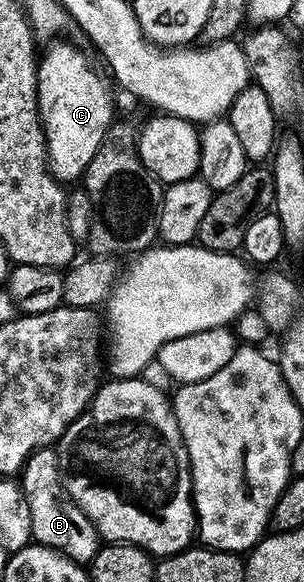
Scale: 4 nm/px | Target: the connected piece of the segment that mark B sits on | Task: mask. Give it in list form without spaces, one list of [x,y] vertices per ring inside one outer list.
[[[53,449],[38,451],[30,458],[29,465],[20,476],[22,490],[28,496],[29,507],[32,508],[34,542],[45,550],[54,550],[71,558],[73,562],[93,564],[99,558],[104,539],[71,496],[63,459],[61,462],[54,453]]]

